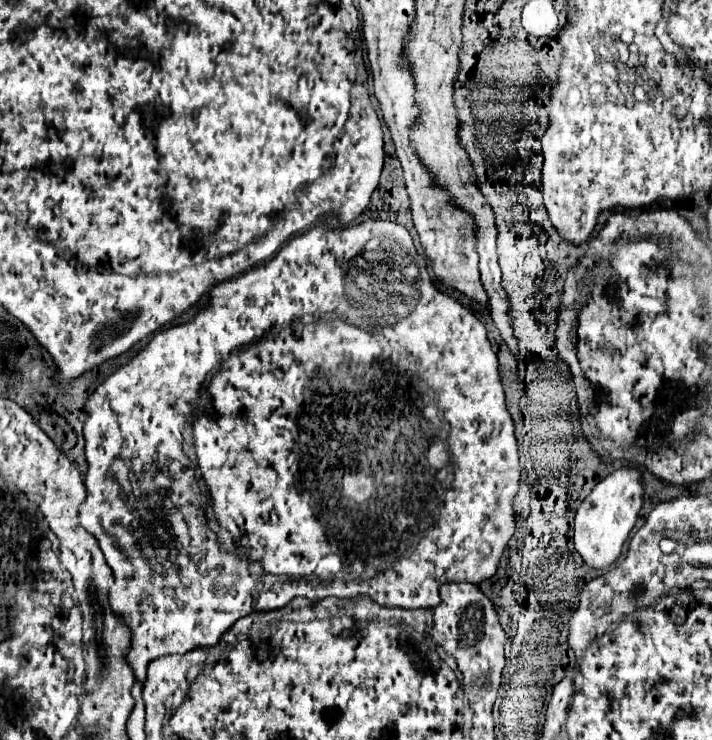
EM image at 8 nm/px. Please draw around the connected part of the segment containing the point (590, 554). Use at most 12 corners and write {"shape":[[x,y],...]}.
{"shape":[[621,466],[581,502],[573,540],[605,570],[643,508],[637,468]]}

